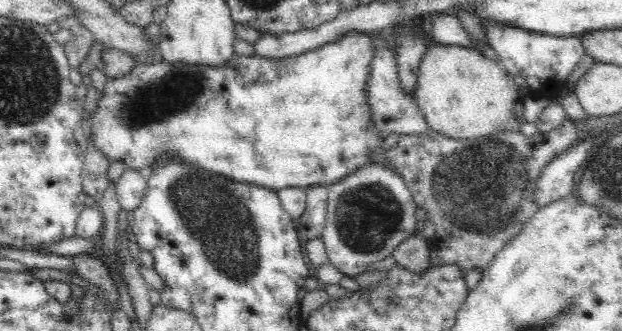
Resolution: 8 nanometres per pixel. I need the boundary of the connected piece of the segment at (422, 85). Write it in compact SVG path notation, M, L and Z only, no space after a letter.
M438 44L429 46L421 58L417 86L413 93L430 130L448 137L475 139L485 134L519 132L524 119L525 98L520 95L518 83L497 60L483 57L479 51L469 47Z

